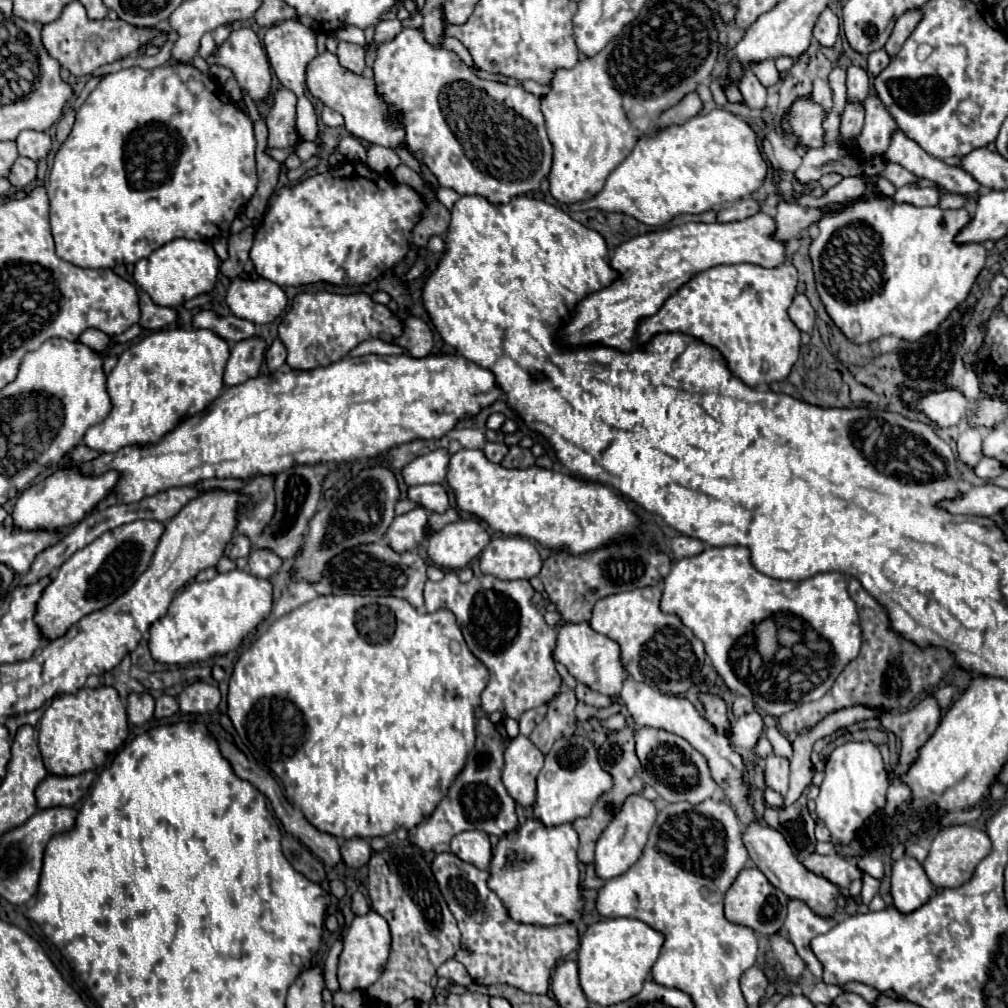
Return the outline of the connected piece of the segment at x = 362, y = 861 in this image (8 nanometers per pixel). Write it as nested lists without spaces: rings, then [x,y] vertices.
[[[350,838],[350,840],[344,840],[342,846],[340,846],[340,854],[342,854],[342,860],[346,866],[352,866],[352,868],[362,868],[368,864],[370,860],[370,846],[366,840],[362,838]]]

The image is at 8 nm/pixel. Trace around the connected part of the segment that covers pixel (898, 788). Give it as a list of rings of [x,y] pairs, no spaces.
[[[890,782],[888,784],[888,804],[884,808],[885,812],[888,812],[889,816],[893,816],[896,808],[904,806],[908,798],[910,798],[910,788],[906,784]]]

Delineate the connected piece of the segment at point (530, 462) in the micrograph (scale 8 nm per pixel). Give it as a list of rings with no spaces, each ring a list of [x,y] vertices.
[[[510,446],[510,452],[504,456],[504,460],[500,464],[504,468],[530,468],[536,464],[536,458],[532,456],[532,452],[528,448]]]

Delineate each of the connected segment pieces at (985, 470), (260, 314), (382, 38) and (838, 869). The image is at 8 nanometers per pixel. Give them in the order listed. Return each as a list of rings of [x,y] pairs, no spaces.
[[[984,456],[984,458],[978,462],[978,466],[974,468],[974,472],[976,472],[980,478],[996,478],[996,476],[1000,476],[1000,474],[1004,472],[1004,466],[1002,466],[1002,462],[998,462],[996,458]]]
[[[254,272],[244,278],[232,278],[226,292],[226,304],[232,314],[254,324],[268,324],[278,318],[286,308],[286,302],[286,294],[278,284]]]
[[[382,20],[376,24],[374,28],[374,42],[380,44],[380,42],[388,42],[392,40],[398,32],[402,30],[402,22],[400,20]]]
[[[810,854],[808,858],[804,858],[804,866],[808,870],[812,870],[814,874],[824,876],[838,888],[848,888],[852,880],[862,876],[860,868],[854,862],[848,862],[846,858],[842,858],[838,854],[830,854],[830,856]]]

